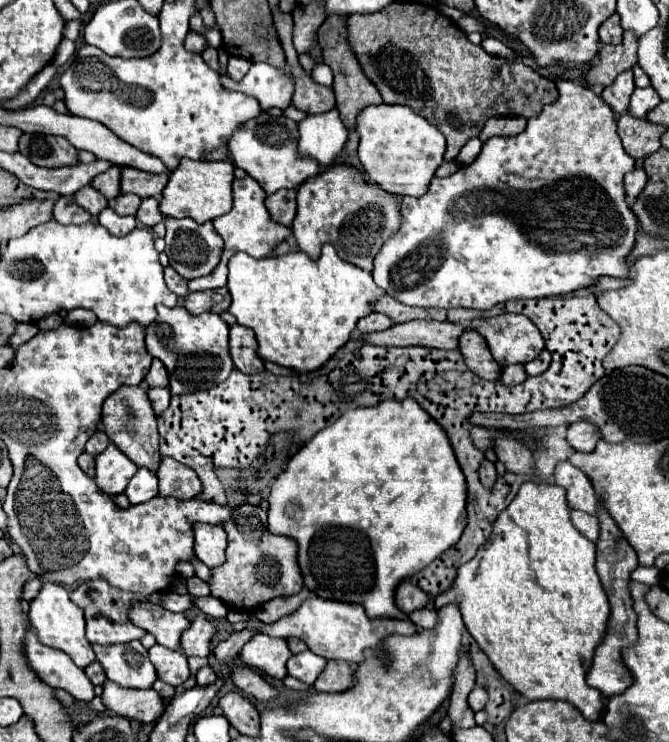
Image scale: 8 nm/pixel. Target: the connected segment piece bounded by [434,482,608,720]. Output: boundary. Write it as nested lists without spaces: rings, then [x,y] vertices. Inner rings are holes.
[[[524,482],[516,498],[494,522],[490,540],[486,540],[476,556],[458,570],[452,590],[440,594],[434,606],[440,610],[448,602],[460,604],[468,632],[490,658],[498,674],[516,692],[528,700],[566,700],[588,720],[598,720],[605,708],[603,696],[584,680],[590,670],[594,648],[604,638],[608,596],[594,568],[596,544],[572,526],[568,512],[566,492],[560,486]]]

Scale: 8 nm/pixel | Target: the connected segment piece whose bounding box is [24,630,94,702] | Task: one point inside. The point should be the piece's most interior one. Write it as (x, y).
(54, 667)

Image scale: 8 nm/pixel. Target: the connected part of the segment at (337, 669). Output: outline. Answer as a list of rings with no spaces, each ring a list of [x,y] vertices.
[[[330,660],[322,678],[314,684],[316,692],[344,692],[346,688],[354,686],[354,666],[344,660]]]

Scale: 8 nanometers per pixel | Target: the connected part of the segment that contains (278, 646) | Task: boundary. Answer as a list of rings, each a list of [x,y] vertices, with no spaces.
[[[256,634],[244,644],[240,660],[272,678],[286,678],[286,662],[292,656],[284,638],[272,638],[268,634]]]

